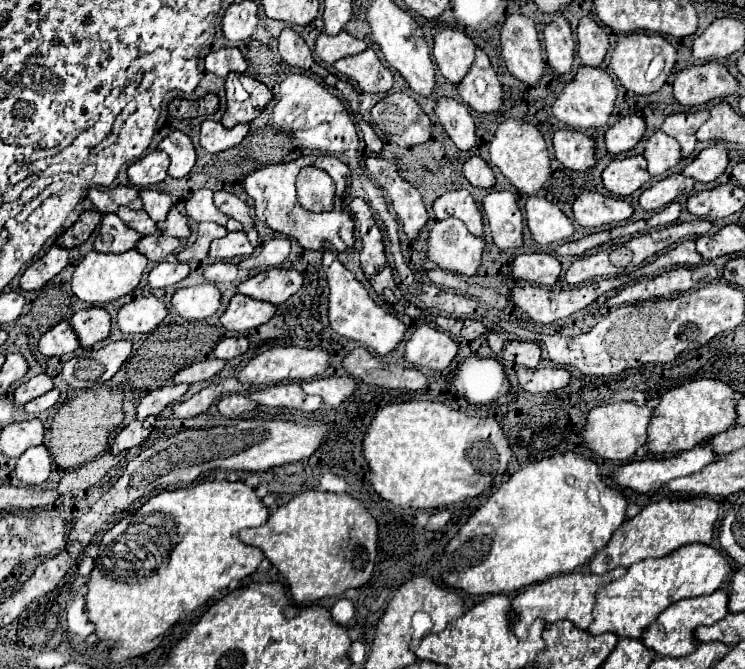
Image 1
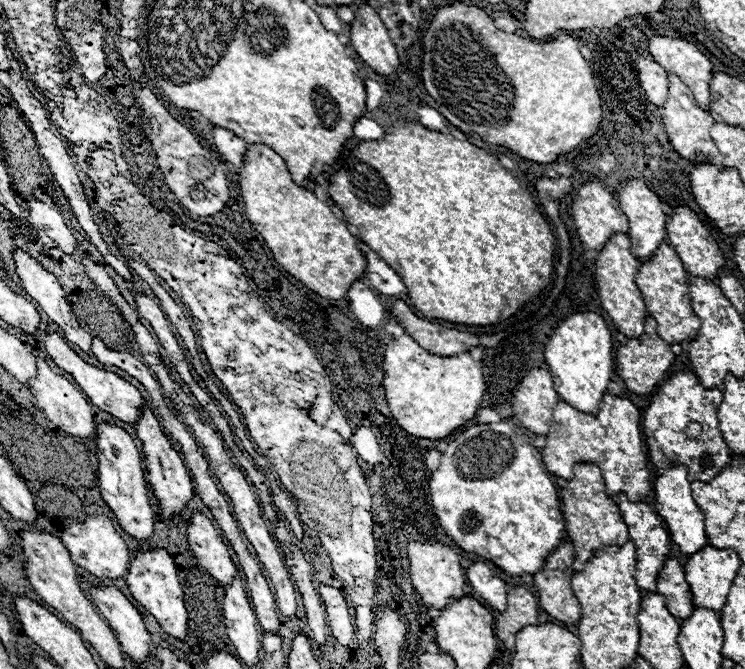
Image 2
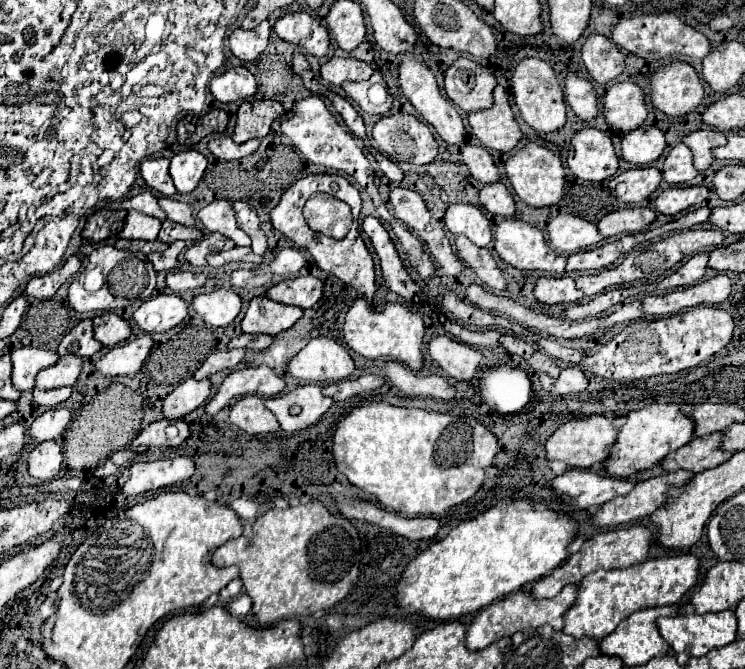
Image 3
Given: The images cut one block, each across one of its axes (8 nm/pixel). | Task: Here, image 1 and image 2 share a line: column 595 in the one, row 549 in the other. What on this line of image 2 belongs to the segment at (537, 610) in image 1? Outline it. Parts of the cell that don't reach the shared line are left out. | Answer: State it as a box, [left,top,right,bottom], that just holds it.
[560,464,628,572]

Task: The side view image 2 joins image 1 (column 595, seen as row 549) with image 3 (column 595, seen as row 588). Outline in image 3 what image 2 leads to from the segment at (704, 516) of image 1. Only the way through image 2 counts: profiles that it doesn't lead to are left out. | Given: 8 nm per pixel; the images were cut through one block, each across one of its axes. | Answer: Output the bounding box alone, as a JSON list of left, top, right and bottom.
[530,526,652,598]

